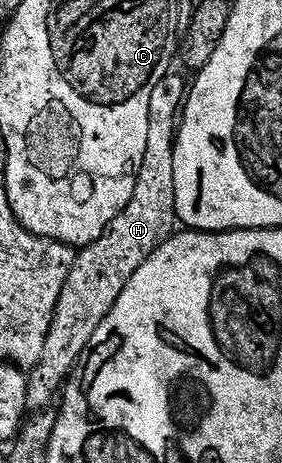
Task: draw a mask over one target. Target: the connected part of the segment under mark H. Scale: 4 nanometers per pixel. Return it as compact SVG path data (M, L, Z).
M171 71L156 83L152 99L148 103L148 151L144 151L144 163L140 163L140 175L136 179L136 191L132 199L112 223L96 239L96 243L83 245L77 250L72 271L68 271L68 283L60 291L52 327L44 341L40 363L29 370L26 386L30 411L51 408L50 400L59 396L69 376L74 372L83 353L86 352L96 327L104 323L108 311L116 307L120 291L128 287L128 279L136 275L140 263L156 251L167 239L173 237L179 224L176 211L176 171L174 170L174 143L178 140L178 127L188 96L188 81L177 71Z

